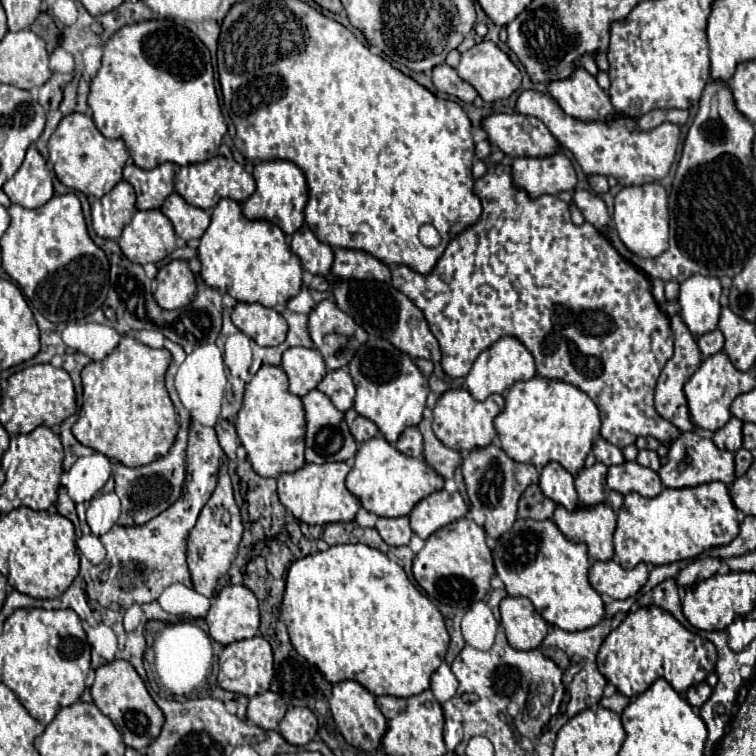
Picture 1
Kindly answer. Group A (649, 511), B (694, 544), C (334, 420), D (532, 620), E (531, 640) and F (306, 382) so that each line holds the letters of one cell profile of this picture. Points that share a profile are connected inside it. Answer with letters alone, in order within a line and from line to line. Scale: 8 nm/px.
A B
C
D E
F

